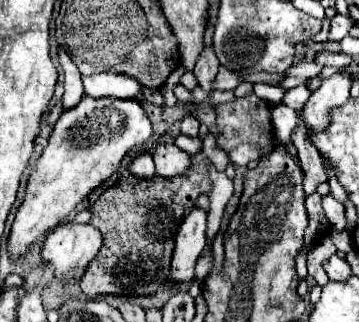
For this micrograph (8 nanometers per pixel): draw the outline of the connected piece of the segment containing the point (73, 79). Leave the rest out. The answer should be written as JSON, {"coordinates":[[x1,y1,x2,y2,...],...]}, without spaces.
{"coordinates":[[59,52,59,64,65,72,65,94,63,94,61,102,63,102,63,108,73,108,83,98,81,74,67,52]]}

